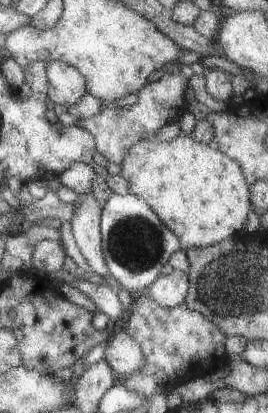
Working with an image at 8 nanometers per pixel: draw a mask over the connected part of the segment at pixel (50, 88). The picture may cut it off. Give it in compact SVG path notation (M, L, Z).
M61 61L46 63L46 98L48 105L71 106L86 93L86 84L80 72Z

